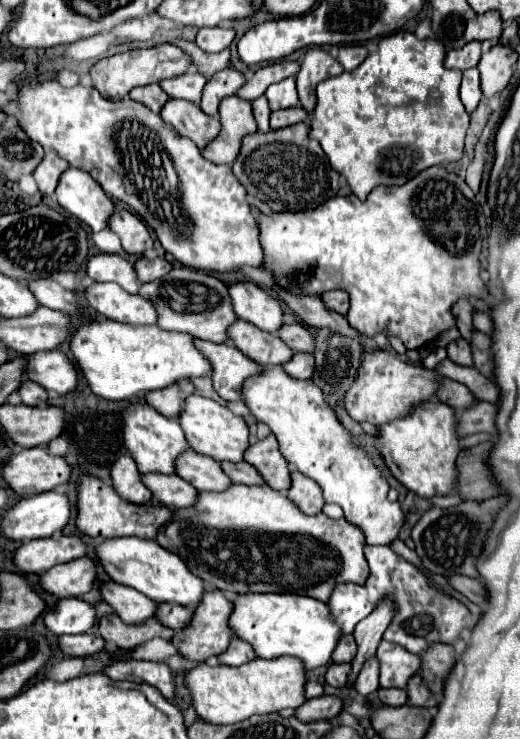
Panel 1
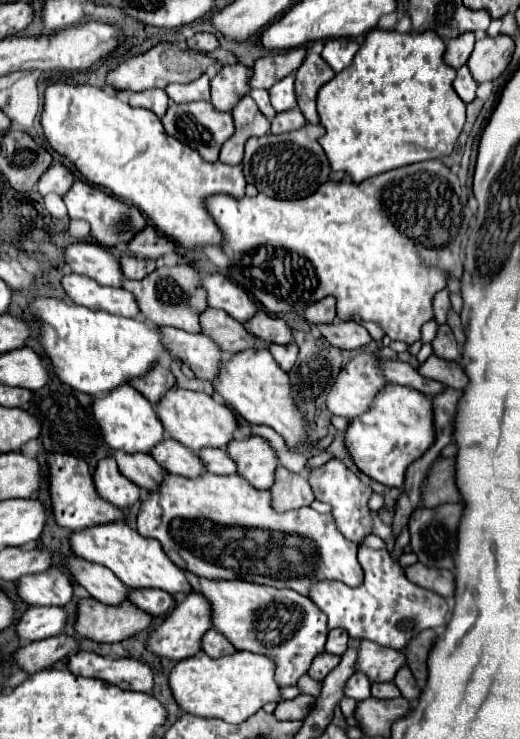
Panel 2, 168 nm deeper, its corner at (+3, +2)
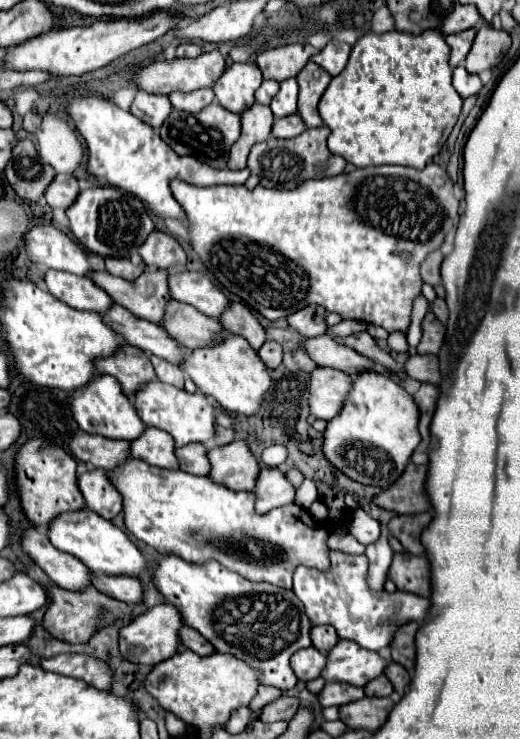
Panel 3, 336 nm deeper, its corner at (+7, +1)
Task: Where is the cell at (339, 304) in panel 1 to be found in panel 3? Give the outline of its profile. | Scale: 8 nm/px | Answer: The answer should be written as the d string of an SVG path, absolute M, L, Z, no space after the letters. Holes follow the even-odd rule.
M310 305L310 307L304 307L296 313L292 313L288 317L288 323L304 337L318 337L328 331L326 311L324 311L324 307L316 307L316 305Z

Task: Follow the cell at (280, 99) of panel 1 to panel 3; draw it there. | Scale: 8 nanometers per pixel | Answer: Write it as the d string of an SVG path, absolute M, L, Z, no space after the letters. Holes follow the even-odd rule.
M286 79L280 83L280 91L270 103L274 117L286 117L296 113L296 99L298 99L298 83L296 79Z

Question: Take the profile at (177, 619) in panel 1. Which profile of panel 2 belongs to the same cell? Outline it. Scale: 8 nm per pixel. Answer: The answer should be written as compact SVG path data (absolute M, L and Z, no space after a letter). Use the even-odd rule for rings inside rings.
M132 588L128 592L128 600L152 616L166 616L174 606L172 594L168 594L164 590L156 590L156 588L148 588L148 590L146 588L144 590Z

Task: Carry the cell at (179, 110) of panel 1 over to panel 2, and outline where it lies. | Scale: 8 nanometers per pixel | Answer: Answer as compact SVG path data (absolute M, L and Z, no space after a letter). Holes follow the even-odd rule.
M190 102L190 104L170 104L166 116L162 118L166 134L174 136L182 144L200 152L206 162L216 162L222 144L234 134L234 120L232 114L218 112L212 102Z

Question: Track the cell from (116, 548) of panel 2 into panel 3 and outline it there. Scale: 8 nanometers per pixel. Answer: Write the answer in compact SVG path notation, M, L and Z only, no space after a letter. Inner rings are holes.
M90 509L58 515L58 519L54 519L48 527L48 537L54 547L72 553L94 573L104 573L112 577L118 575L138 577L146 569L146 559L142 551L130 541L130 537L122 529L118 529L112 521L106 521L104 517L92 513Z

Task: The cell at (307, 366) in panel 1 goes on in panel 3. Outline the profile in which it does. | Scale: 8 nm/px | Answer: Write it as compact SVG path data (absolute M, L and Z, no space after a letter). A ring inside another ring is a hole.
M266 341L260 349L258 349L260 359L266 363L268 369L276 369L282 363L282 347L276 341Z

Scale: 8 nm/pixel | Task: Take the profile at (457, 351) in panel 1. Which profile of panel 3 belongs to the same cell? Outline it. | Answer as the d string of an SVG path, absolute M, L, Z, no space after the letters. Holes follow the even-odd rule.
M426 313L424 323L422 323L422 331L424 331L424 335L418 345L418 353L420 355L438 355L440 347L444 343L446 327L432 313Z

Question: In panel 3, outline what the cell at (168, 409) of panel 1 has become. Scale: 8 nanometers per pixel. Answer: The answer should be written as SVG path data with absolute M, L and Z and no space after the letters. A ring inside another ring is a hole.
M132 345L122 347L116 355L112 355L112 359L100 359L96 363L96 369L98 369L98 373L116 377L122 385L124 395L128 395L128 397L136 395L136 391L142 385L156 379L148 353L144 353L142 349L136 349Z

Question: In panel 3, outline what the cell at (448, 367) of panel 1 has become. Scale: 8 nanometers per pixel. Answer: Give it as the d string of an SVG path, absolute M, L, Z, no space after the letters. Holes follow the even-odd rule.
M414 355L406 361L406 373L408 377L422 381L422 383L432 383L440 385L440 369L438 369L438 357L436 355Z

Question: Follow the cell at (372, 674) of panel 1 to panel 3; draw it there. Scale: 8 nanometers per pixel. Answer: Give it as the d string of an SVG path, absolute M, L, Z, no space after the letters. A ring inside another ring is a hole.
M326 683L320 693L322 707L330 705L346 705L352 701L358 701L364 697L364 691L360 687L352 687L350 683Z

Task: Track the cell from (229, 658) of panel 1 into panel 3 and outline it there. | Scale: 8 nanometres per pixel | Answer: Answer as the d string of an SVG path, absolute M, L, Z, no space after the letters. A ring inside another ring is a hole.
M182 627L180 629L180 639L182 639L182 645L184 647L188 647L188 649L192 649L194 653L198 653L198 655L212 655L216 649L212 649L212 645L196 631L196 629L192 629L192 627Z

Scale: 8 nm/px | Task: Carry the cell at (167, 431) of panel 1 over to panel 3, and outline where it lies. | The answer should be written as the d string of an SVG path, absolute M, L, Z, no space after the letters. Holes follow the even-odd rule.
M98 375L98 379L94 379L88 387L74 391L70 399L70 409L82 431L92 435L102 435L106 439L132 441L140 437L146 429L144 421L138 419L134 403L122 393L120 383L116 383L116 379L112 379L110 375Z

